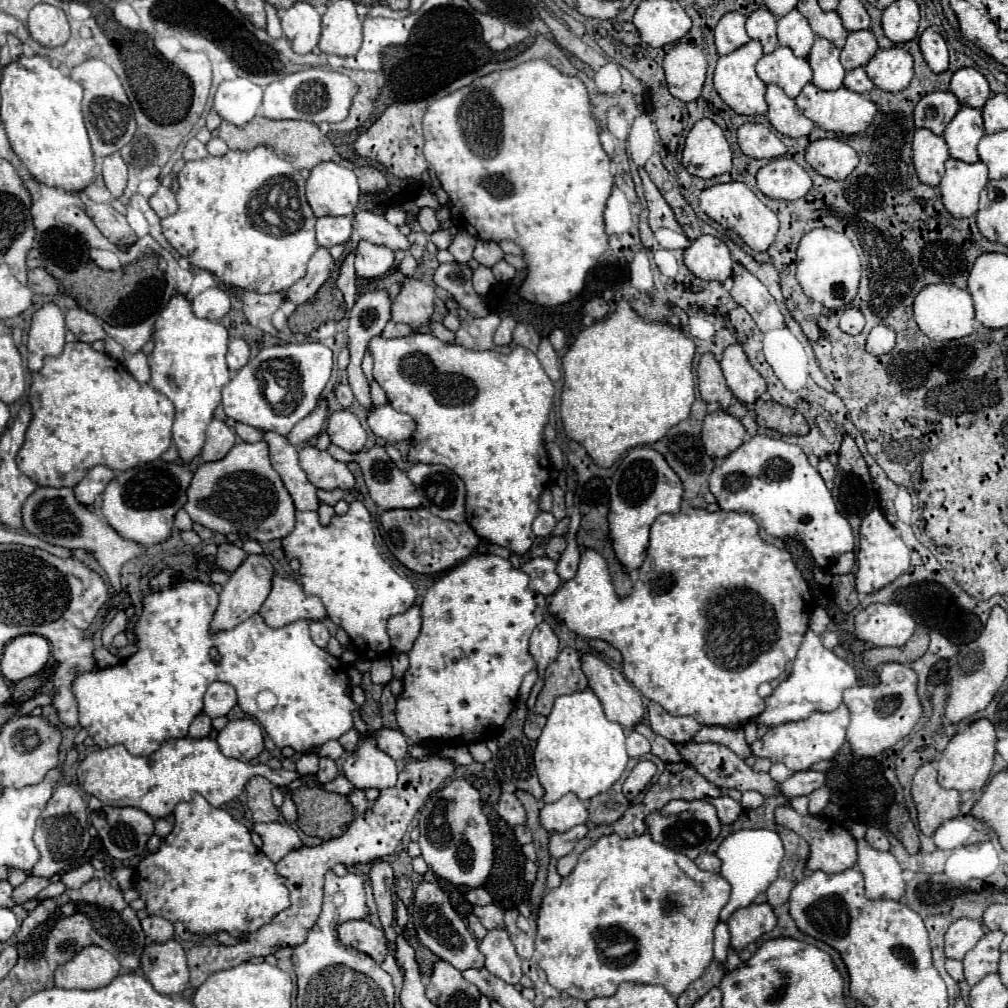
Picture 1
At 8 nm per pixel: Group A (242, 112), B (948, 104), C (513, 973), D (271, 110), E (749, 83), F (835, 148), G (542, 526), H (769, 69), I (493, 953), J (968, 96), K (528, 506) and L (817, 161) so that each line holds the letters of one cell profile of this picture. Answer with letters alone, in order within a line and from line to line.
A
B
C I
D
E
F L
G
H
J
K

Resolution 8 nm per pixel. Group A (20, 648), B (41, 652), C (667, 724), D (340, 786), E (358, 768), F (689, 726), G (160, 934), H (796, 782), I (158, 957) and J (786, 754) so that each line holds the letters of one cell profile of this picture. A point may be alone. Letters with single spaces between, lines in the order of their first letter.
A B
C F
D
E
G
H
I
J

